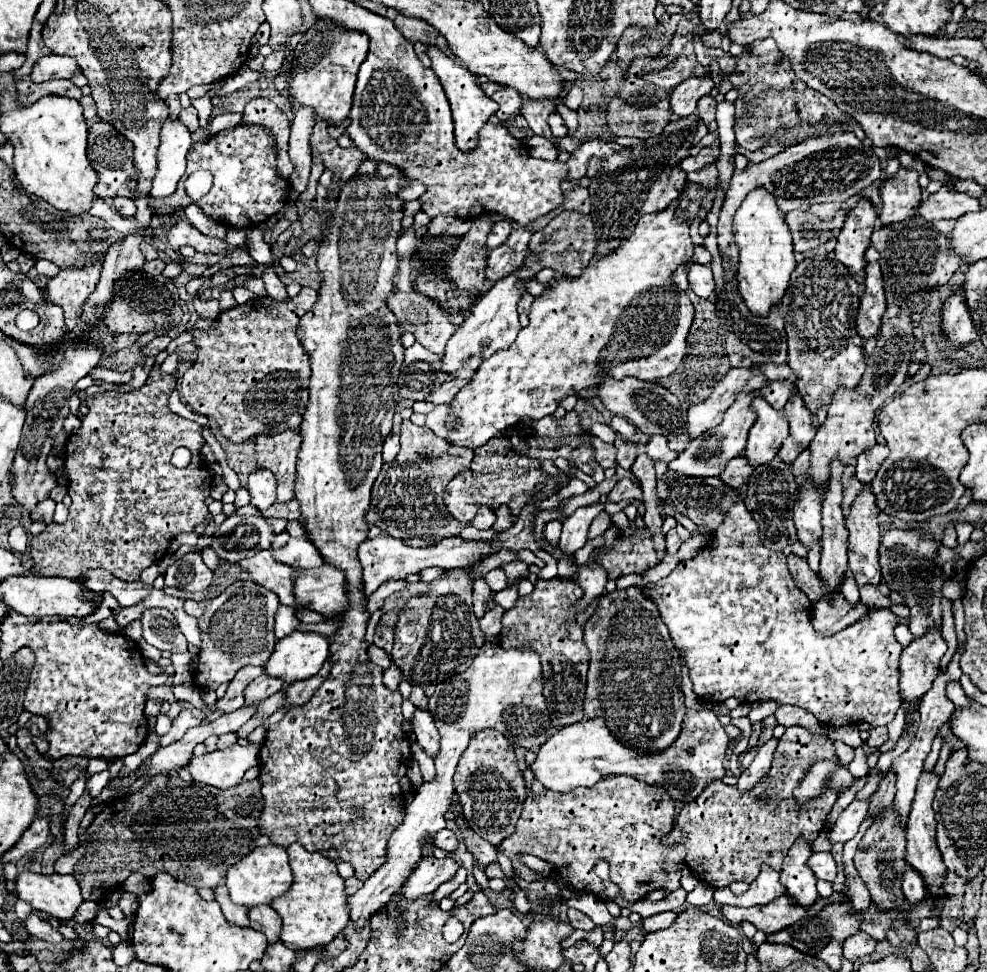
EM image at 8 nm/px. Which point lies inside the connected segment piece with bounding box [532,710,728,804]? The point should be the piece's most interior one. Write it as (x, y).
(579, 755)

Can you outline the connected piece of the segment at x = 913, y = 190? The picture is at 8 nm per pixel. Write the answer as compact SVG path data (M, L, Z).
M900 168L900 172L882 184L882 208L880 224L890 226L914 218L918 204L922 202L918 186L918 172Z

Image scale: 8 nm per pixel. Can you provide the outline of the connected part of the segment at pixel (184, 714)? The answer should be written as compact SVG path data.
M182 710L182 712L172 720L170 732L168 732L164 738L160 738L160 746L168 746L168 744L172 744L174 740L180 740L180 738L186 734L188 728L194 728L194 726L200 726L200 724L201 721L198 720L198 718L194 718L190 710Z

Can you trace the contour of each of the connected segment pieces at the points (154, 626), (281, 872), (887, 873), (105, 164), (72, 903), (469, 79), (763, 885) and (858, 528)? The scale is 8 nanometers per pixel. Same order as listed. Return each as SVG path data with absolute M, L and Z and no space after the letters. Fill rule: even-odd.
M148 608L142 614L142 626L144 626L144 640L158 648L168 652L186 652L188 642L184 634L180 632L176 618L166 608Z
M268 844L264 848L254 848L250 854L246 854L242 860L238 860L226 874L226 886L230 890L232 902L240 906L258 906L258 904L270 904L274 898L288 892L292 886L292 870L288 864L288 854L278 844Z
M888 808L884 810L884 814L874 820L874 824L866 830L862 842L858 844L858 852L854 856L854 864L856 870L860 874L860 878L866 882L866 886L870 888L872 900L874 904L878 904L882 910L892 912L892 932L886 932L886 940L892 946L898 948L908 948L912 946L918 930L912 928L906 920L908 916L904 916L906 906L904 906L904 894L902 894L902 876L906 870L906 860L904 860L904 852L906 852L906 836L904 836L904 828L898 824L894 810Z
M96 122L88 130L88 160L92 168L98 172L100 182L96 184L94 192L100 198L114 198L114 196L126 196L134 198L134 188L138 184L136 168L134 168L134 150L130 140L114 130L108 122Z
M22 872L16 880L16 896L32 904L34 910L42 910L58 920L72 920L78 906L84 902L80 894L80 886L72 874L70 876L60 876L60 874L44 876L44 874L34 874L34 872Z
M430 46L428 48L428 56L432 60L432 70L436 72L436 76L440 78L442 86L444 86L444 92L446 92L446 98L452 106L452 116L454 116L454 138L456 138L456 146L462 150L462 152L472 152L474 148L478 148L478 132L482 128L482 124L488 122L488 118L498 110L498 104L488 98L480 86L474 82L476 78L466 70L462 68L460 64L456 64L454 60L450 60L444 52L440 52L438 48Z
M762 866L760 876L750 884L748 892L735 896L730 892L724 892L723 888L714 890L714 900L718 904L734 904L734 906L766 906L778 896L784 896L786 890L778 882L780 874L772 870L770 866Z
M866 484L852 504L852 514L846 518L850 530L850 572L854 574L856 586L878 586L880 568L878 568L878 514L880 508L874 502L874 494Z

